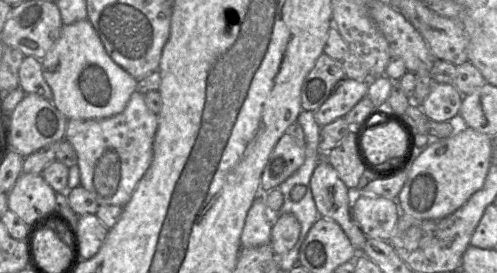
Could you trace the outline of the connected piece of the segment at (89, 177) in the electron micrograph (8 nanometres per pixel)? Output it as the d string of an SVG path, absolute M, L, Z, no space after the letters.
M135 91L124 110L104 119L67 119L64 139L77 153L80 185L94 195L98 205L123 207L130 199L138 182L149 168L153 156L153 141L158 127L158 117L146 105L145 94Z

